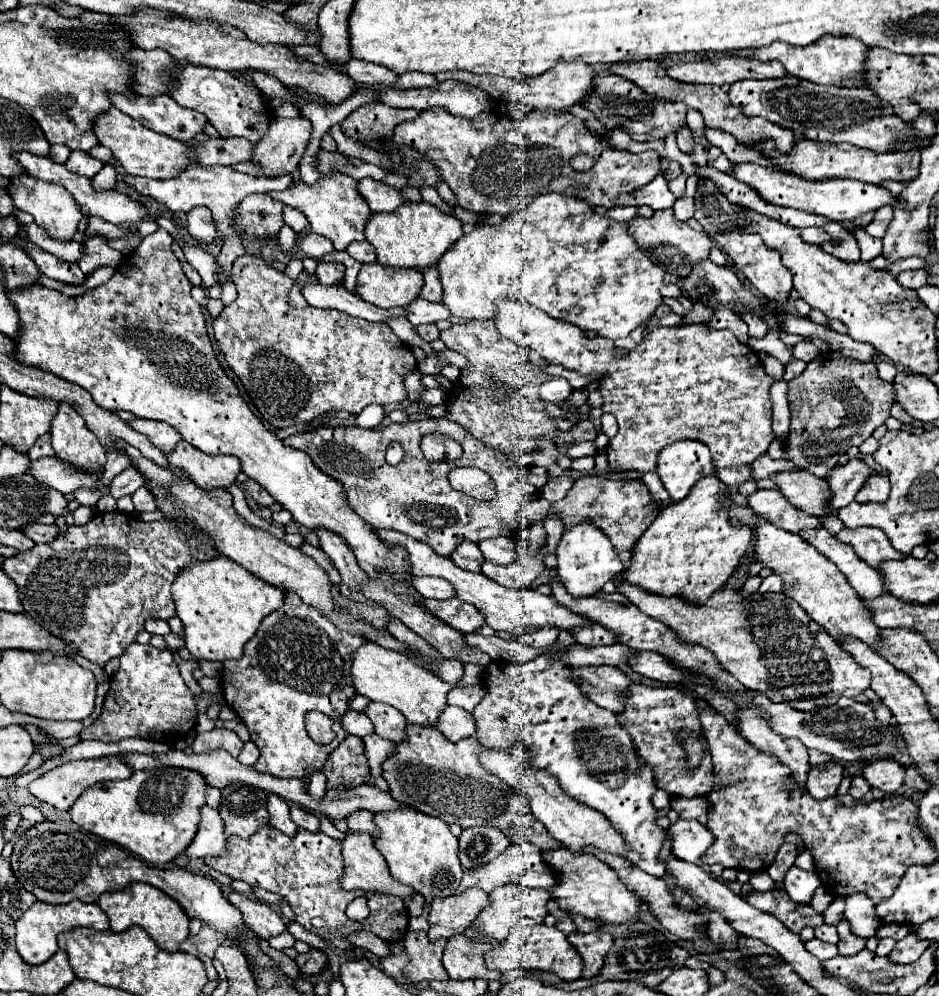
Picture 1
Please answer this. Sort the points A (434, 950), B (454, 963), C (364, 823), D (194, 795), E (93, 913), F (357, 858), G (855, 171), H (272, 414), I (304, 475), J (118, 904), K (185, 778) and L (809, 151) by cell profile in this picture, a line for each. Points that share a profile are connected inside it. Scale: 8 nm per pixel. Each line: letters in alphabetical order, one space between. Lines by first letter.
A
B
C
D K
E
F
G L
H
I
J

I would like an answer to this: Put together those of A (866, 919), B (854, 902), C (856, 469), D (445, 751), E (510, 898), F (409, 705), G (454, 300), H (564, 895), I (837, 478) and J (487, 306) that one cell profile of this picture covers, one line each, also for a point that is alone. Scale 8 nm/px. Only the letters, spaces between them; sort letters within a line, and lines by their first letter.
A B
C I
D
E
F
G J
H

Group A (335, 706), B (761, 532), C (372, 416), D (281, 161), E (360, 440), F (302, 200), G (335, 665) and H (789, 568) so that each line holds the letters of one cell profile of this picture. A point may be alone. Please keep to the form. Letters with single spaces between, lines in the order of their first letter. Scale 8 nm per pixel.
A G
B H
C
D
E
F

